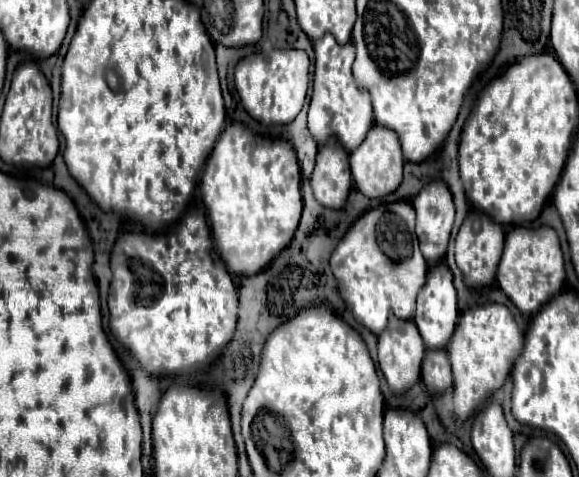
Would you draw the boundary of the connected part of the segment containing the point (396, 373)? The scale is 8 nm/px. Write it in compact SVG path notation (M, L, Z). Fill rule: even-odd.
M392 314L386 330L378 336L378 364L392 392L402 394L418 382L424 350L426 346L424 346L424 340L420 338L420 332L416 330L416 324L412 320L400 320Z

